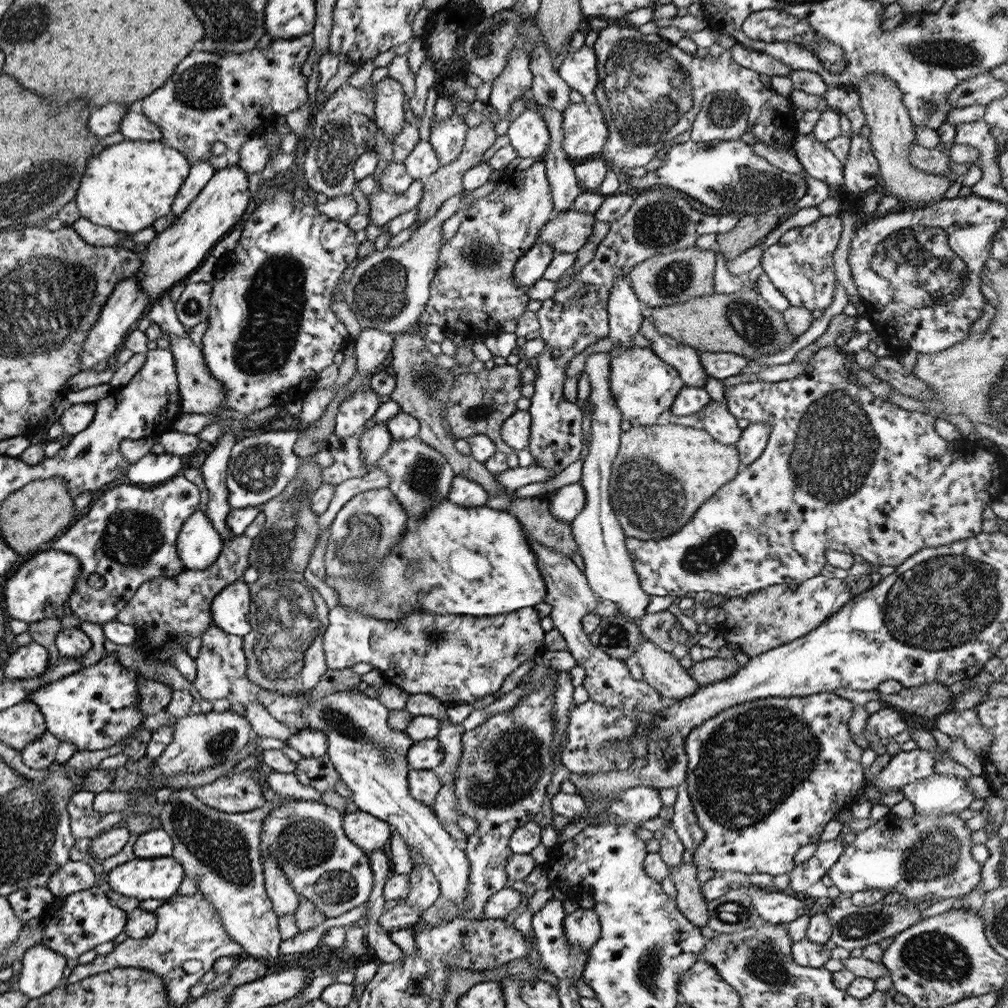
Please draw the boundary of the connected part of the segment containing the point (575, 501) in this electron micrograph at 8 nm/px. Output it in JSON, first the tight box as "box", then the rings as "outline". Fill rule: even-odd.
{"box":[547,482,583,524],"outline":[[[578,482],[561,486],[553,497],[547,498],[547,502],[549,503],[549,512],[568,524],[583,508],[583,487]]]}

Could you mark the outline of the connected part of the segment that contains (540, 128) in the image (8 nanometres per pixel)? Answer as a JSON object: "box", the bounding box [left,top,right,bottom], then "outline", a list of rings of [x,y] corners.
{"box":[506,108,549,159],"outline":[[[530,108],[519,113],[507,128],[506,135],[519,158],[542,159],[549,144],[544,120],[536,110]]]}

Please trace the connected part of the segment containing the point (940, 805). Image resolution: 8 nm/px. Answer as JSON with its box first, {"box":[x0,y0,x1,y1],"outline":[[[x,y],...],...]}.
{"box":[901,773,974,816],"outline":[[[934,773],[905,785],[901,792],[912,802],[914,814],[920,816],[956,814],[965,810],[974,797],[964,779]]]}

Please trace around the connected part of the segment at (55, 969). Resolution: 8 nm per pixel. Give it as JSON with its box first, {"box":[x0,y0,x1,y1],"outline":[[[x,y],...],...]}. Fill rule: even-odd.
{"box":[14,943,65,999],"outline":[[[41,943],[27,948],[20,958],[20,973],[14,978],[18,991],[27,998],[36,999],[53,990],[60,984],[65,959]]]}

